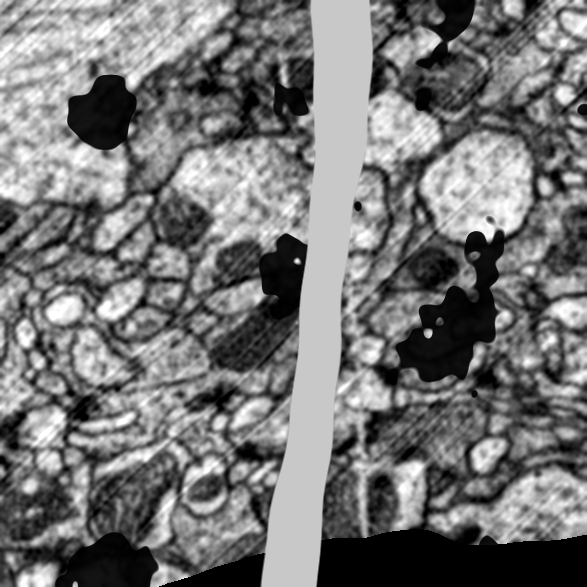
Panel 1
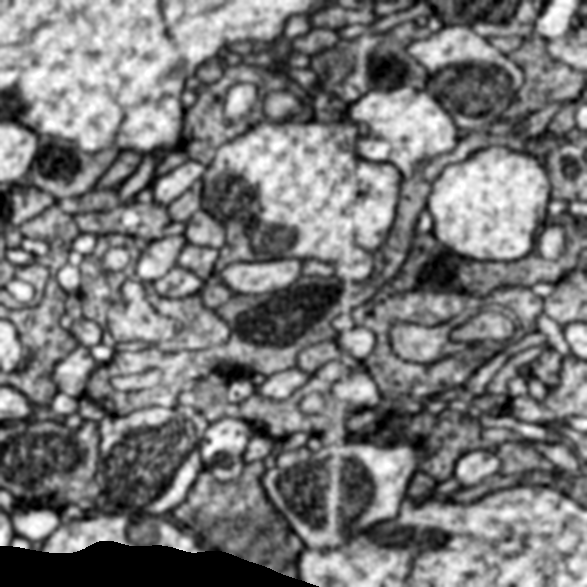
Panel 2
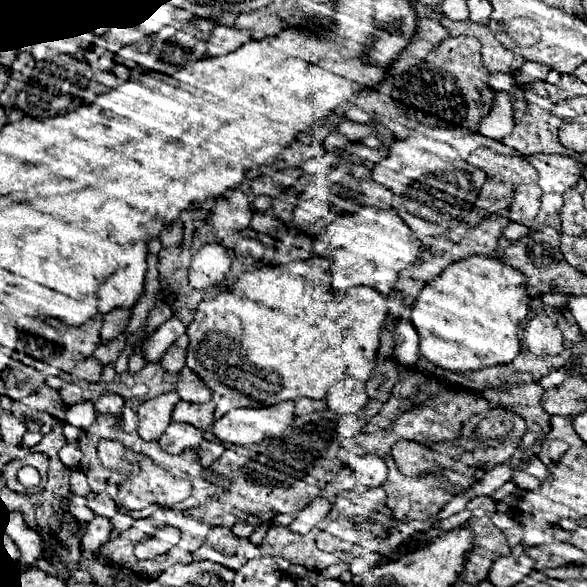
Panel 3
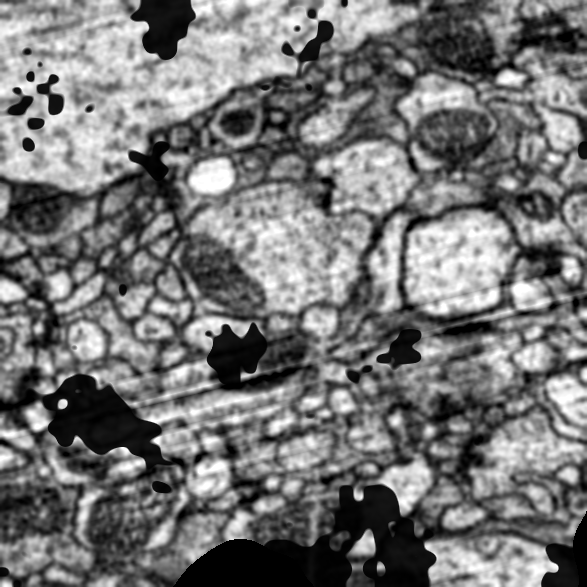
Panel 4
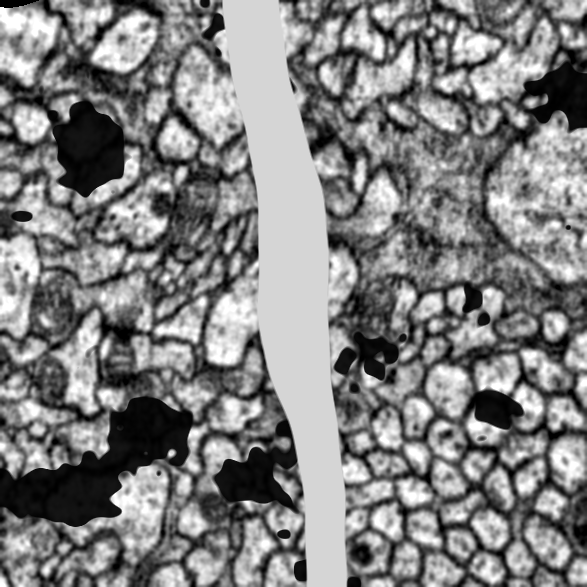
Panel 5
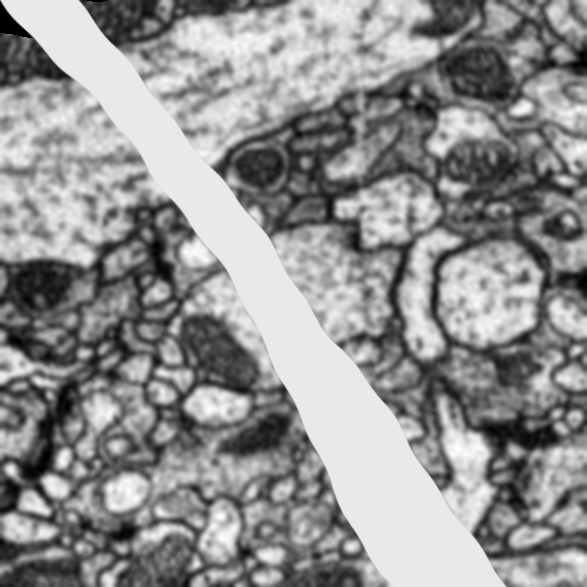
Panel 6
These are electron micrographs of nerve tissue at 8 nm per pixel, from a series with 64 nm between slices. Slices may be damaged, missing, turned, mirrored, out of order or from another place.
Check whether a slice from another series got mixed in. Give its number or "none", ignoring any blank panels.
5

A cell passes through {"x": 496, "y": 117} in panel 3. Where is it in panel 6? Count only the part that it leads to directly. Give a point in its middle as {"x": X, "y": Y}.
{"x": 523, "y": 108}

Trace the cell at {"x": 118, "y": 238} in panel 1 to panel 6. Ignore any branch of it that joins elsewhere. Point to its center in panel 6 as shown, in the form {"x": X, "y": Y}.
{"x": 158, "y": 293}

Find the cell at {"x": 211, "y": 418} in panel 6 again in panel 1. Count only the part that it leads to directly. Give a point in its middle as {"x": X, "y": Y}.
{"x": 245, "y": 296}

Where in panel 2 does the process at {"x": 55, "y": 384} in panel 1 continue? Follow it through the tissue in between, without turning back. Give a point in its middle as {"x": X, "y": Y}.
{"x": 88, "y": 333}

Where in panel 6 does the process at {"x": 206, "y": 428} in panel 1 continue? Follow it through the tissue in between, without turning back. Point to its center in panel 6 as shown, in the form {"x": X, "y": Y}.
{"x": 187, "y": 506}

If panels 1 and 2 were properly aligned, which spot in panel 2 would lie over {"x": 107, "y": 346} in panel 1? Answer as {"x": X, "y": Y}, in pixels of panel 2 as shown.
{"x": 142, "y": 305}

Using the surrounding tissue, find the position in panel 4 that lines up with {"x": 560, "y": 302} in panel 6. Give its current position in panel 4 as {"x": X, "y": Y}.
{"x": 524, "y": 278}

